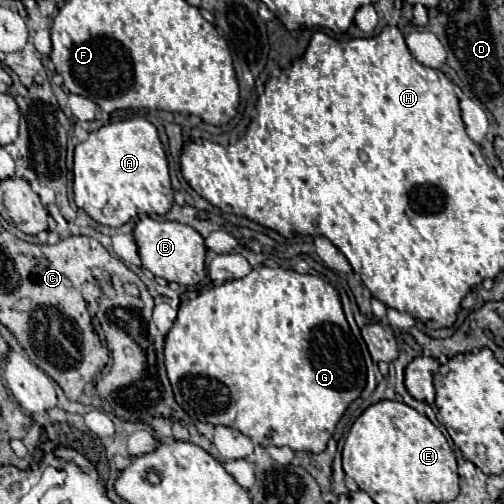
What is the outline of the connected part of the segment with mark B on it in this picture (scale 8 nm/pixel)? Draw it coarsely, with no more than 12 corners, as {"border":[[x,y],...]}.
{"border":[[172,220],[136,222],[142,266],[180,286],[206,278],[206,246]]}

